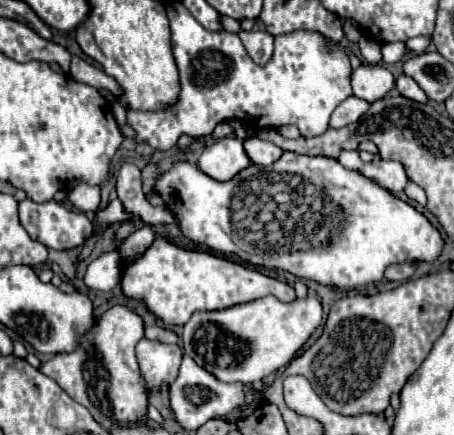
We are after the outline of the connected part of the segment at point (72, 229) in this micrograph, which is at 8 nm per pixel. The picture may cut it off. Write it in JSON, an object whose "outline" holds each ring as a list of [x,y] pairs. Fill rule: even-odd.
{"outline":[[[60,190],[56,196],[46,203],[36,203],[32,199],[26,199],[20,203],[20,223],[26,229],[26,233],[34,239],[46,245],[48,249],[74,249],[84,243],[86,237],[92,235],[92,223],[90,219],[80,211],[66,209],[63,200],[67,198],[67,191]]]}

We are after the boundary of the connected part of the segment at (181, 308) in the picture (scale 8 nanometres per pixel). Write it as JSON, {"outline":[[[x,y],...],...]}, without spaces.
{"outline":[[[156,237],[138,259],[122,259],[120,271],[124,297],[144,301],[146,309],[166,325],[184,325],[194,311],[220,311],[268,295],[274,295],[282,303],[296,301],[296,291],[288,283],[246,269],[214,253],[182,249],[164,237]]]}

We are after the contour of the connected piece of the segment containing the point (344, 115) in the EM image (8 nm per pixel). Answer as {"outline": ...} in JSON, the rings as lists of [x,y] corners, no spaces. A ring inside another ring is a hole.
{"outline":[[[348,97],[344,99],[332,113],[330,117],[330,127],[332,129],[338,129],[338,127],[346,127],[354,121],[358,121],[366,111],[370,109],[370,103],[364,101],[364,99],[358,99],[358,97]]]}

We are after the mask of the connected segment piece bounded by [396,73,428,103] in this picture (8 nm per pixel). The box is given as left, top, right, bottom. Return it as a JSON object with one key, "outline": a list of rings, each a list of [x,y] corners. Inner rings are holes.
{"outline":[[[400,73],[400,77],[396,79],[396,89],[398,89],[406,99],[412,99],[412,101],[416,101],[416,103],[426,103],[426,101],[428,101],[426,93],[418,87],[418,83],[416,83],[410,75]]]}

